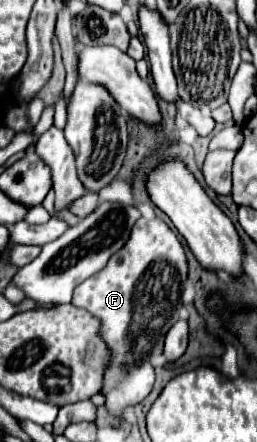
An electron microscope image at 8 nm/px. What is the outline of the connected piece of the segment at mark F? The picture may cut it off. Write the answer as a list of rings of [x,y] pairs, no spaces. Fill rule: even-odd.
[[[140,218],[126,246],[122,246],[98,274],[86,278],[74,290],[72,304],[86,308],[98,318],[98,336],[110,350],[100,392],[106,398],[104,406],[110,416],[122,420],[126,408],[134,408],[140,402],[138,394],[152,390],[154,366],[150,364],[150,352],[154,346],[164,346],[166,332],[180,318],[182,282],[186,274],[186,256],[176,234],[160,218]]]

